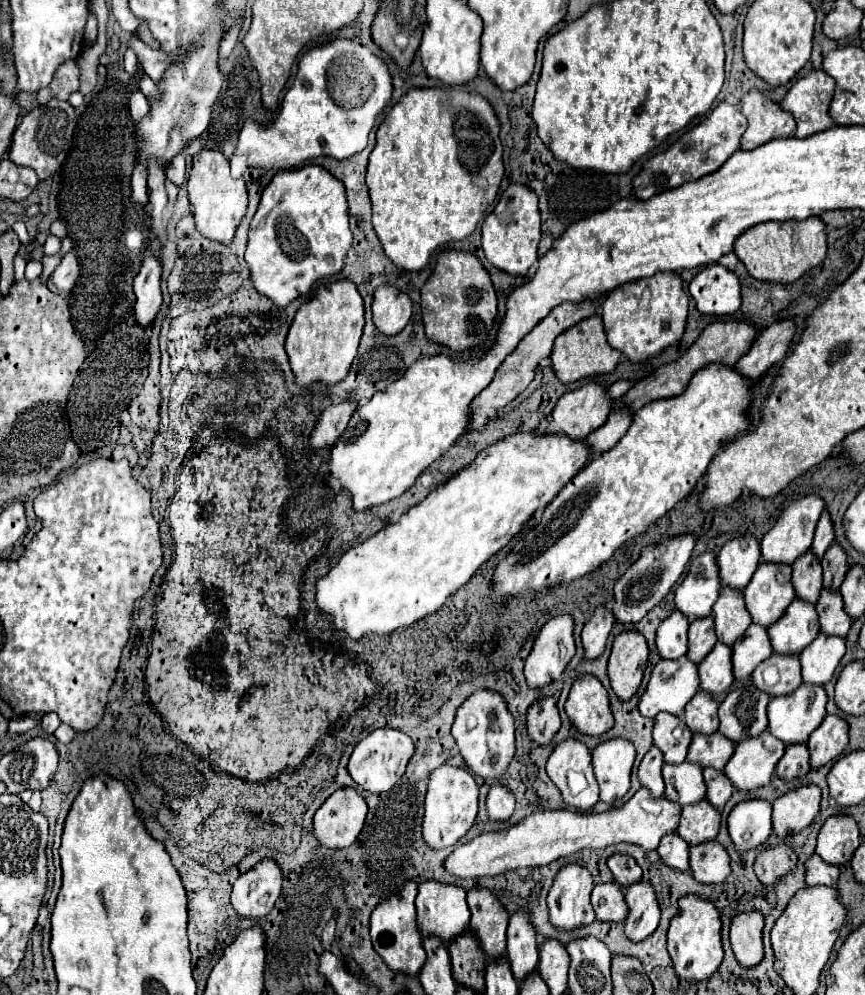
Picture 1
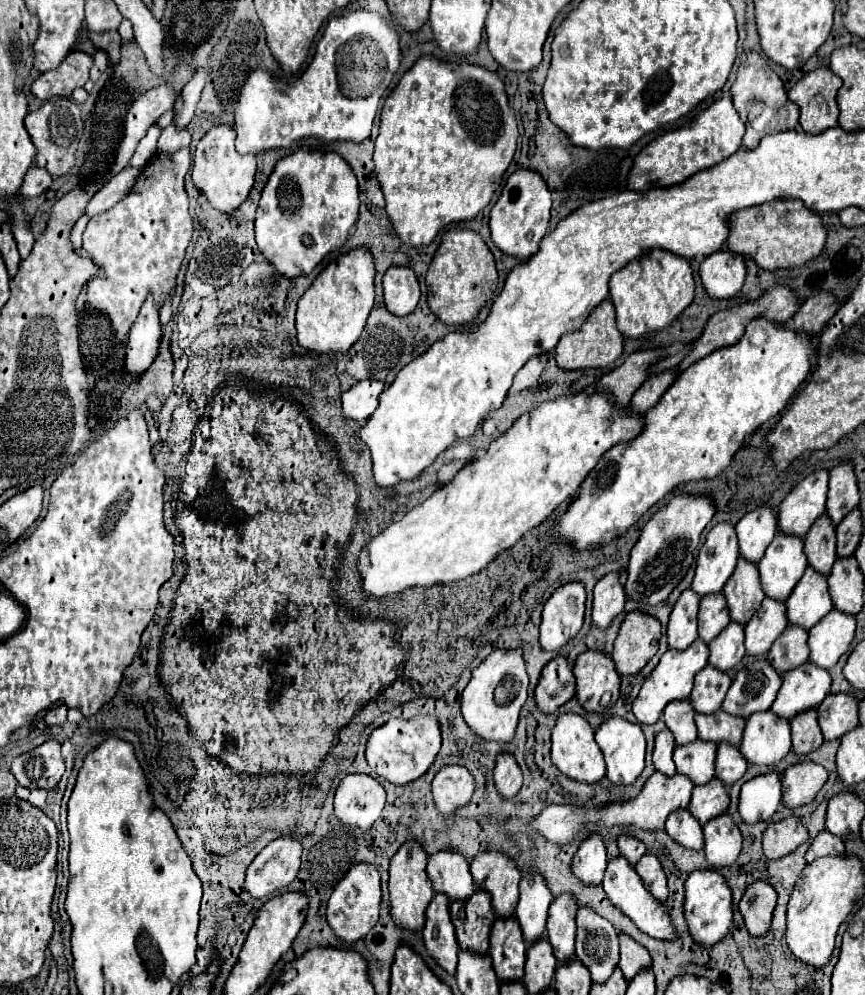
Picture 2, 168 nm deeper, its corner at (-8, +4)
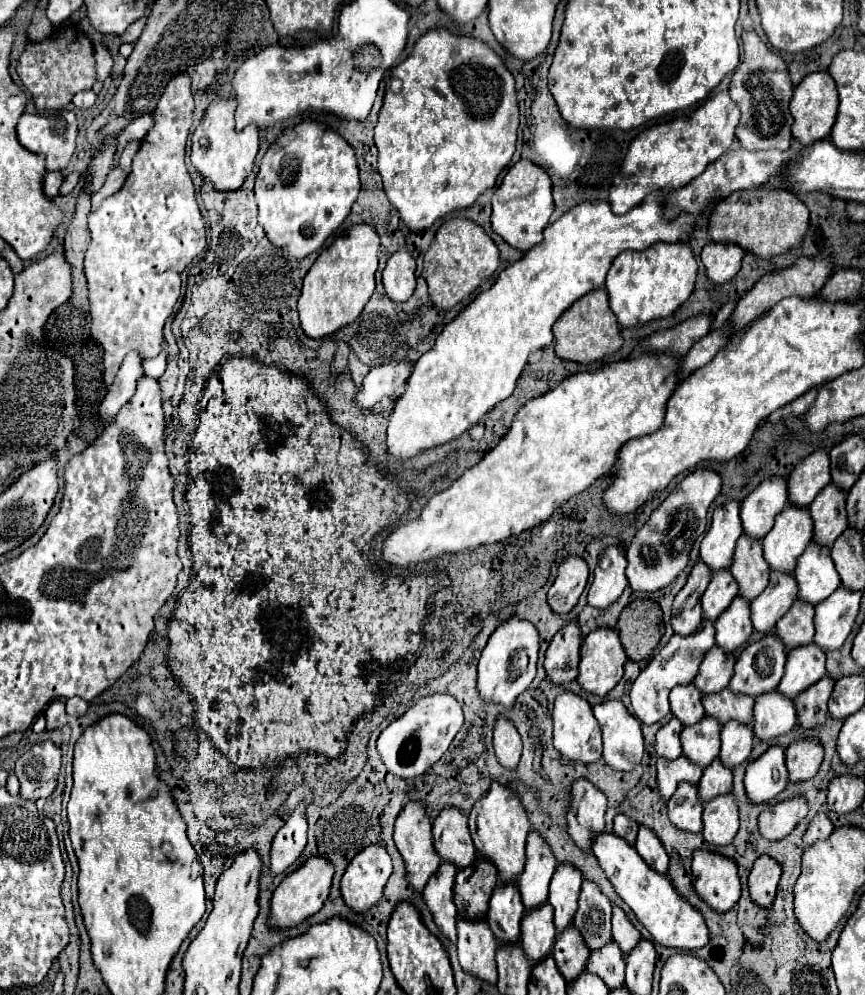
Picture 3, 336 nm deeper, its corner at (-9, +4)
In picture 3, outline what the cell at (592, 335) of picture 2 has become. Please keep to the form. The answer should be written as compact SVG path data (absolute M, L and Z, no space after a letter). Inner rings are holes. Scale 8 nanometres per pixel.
M596 288L590 294L584 294L580 300L576 300L554 322L554 338L556 338L556 356L580 364L590 364L594 360L602 360L604 356L616 352L622 346L622 334L620 334L618 320L608 306L606 288Z

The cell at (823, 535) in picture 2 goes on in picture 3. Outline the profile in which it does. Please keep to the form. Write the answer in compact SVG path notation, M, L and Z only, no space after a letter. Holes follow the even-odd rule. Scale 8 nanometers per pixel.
M834 482L824 486L814 502L808 506L814 520L814 540L820 544L832 544L846 528L846 492Z

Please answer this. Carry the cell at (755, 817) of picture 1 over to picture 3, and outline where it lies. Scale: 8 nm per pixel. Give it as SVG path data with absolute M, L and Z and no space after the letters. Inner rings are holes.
M774 744L762 756L746 766L744 786L752 802L768 802L784 790L788 770L784 764L784 748Z

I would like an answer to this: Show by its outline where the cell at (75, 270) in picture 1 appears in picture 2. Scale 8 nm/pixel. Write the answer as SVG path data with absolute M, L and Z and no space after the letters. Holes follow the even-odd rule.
M183 148L171 156L157 156L155 164L147 164L141 172L135 188L111 210L93 216L83 232L83 252L89 254L89 258L95 262L95 266L101 270L99 276L91 278L87 282L87 294L89 304L101 312L105 312L111 318L113 330L117 332L117 340L125 340L139 308L143 306L147 292L153 292L155 302L161 306L163 298L173 292L175 288L175 276L179 272L181 260L185 256L185 248L189 246L191 232L193 232L193 220L189 216L189 200L183 188L183 178L191 168L191 154L189 148Z

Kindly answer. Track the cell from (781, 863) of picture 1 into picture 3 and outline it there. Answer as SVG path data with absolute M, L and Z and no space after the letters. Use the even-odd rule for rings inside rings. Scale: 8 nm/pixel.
M792 796L782 802L770 804L758 816L760 834L768 840L780 840L786 834L790 834L796 828L796 824L802 818L806 818L806 814L808 814L808 804L804 796Z

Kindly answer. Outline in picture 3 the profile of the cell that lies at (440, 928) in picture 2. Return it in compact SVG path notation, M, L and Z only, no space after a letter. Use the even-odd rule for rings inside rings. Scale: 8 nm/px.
M442 860L438 870L432 874L432 878L424 886L424 902L434 914L436 926L452 940L456 942L456 906L454 906L454 876L458 868Z

